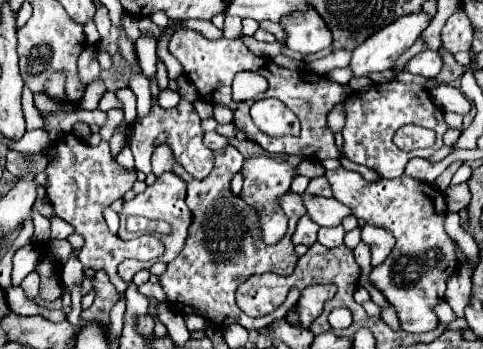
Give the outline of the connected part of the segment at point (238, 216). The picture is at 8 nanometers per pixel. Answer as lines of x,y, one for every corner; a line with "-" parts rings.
224,146
224,148
216,150
214,156
216,156
214,170
202,180
190,178
190,174
182,172
180,166
172,168
172,172
176,172
188,184
186,204
188,204
194,220
188,228
188,238
186,238
182,252
168,264
166,272
160,276
160,286
168,298
194,298
194,306
176,304
178,312
182,312
182,314
190,312
190,314
206,316
218,328
238,322
248,330
260,330
266,324
270,324
272,320
284,318
286,310
290,310
298,302
300,290
292,288
288,292
288,302
284,302
280,308
276,308
274,312
270,312
264,318
248,318
234,304
234,292
236,292
238,284
242,284
252,274
264,274
264,272
274,272
282,276
292,274
298,256
294,252
294,244
290,238
292,238
298,218
302,214
306,214
306,208
302,204
302,198
294,192
288,192
282,198
278,198
278,206
282,208
282,212
288,218
288,230
280,242
276,242
272,246
264,244
260,224
258,224
258,220
260,220
258,210
254,210
246,200
242,200
238,194
234,194
230,190
230,180
236,174
236,170
242,168
244,156
234,146

